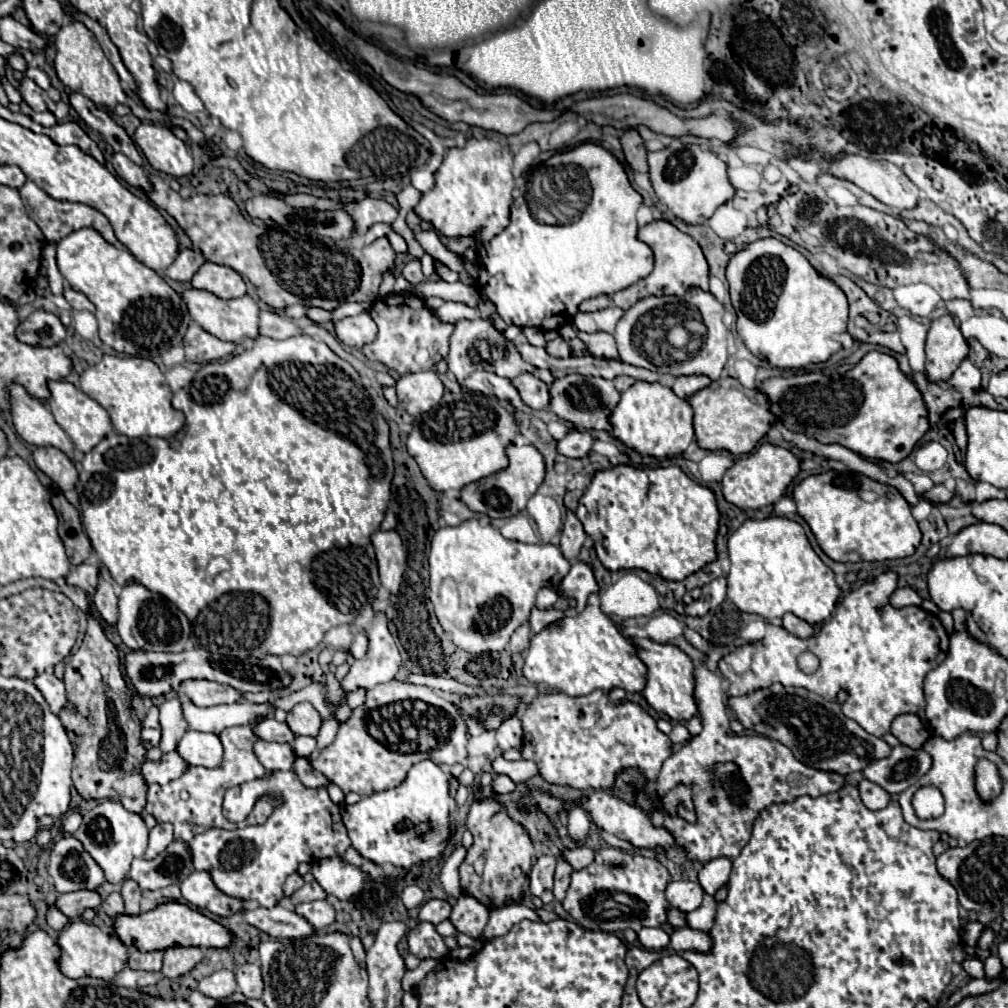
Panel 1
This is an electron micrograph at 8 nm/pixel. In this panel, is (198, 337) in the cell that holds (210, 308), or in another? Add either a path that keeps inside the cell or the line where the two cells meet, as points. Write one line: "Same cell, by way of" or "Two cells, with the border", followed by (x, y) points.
Two cells, with the border (193, 323), (199, 324), (199, 327), (204, 328), (206, 332), (210, 332), (216, 338), (234, 342), (237, 345)

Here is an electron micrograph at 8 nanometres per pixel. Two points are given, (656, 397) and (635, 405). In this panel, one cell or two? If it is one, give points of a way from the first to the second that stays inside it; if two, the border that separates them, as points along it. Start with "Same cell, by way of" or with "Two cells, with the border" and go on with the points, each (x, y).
Same cell, by way of (636, 414)

